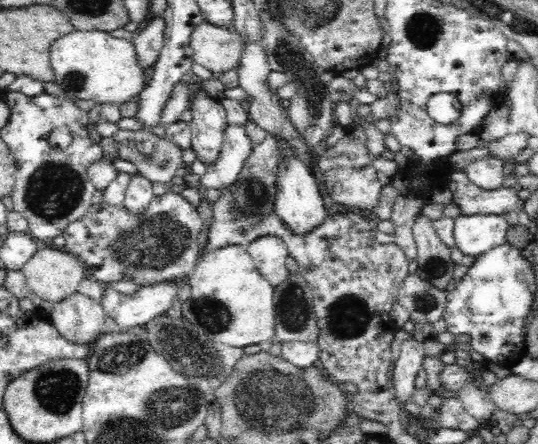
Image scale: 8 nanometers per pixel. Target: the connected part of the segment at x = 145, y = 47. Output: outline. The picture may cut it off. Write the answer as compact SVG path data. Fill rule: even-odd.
M156 16L133 38L137 59L143 70L156 63L160 50L163 48L165 34L165 19Z

